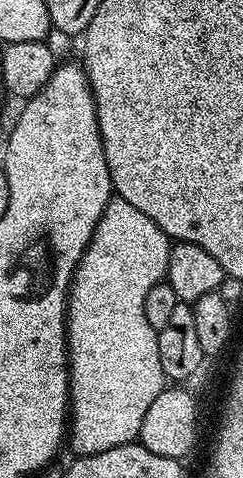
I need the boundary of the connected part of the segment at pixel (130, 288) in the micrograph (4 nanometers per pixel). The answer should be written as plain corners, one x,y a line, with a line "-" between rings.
112,197
105,205
105,213
101,213
101,221
97,221
93,237
77,265
74,277
71,278
71,294
67,300
67,362
71,369
71,406
69,411
73,416
69,423
69,447
75,450
76,456
105,453
105,449
117,449
126,443
136,442
141,433
141,421
145,421
145,412
149,409
149,405
153,405
157,393
165,390
161,356
157,354
157,333
151,328
149,321
145,321
145,296
149,294
149,289
153,289
153,285
166,280
171,244
172,240
168,239
156,223
149,221
149,217
145,217
145,213
141,213
141,209
129,205
129,201

